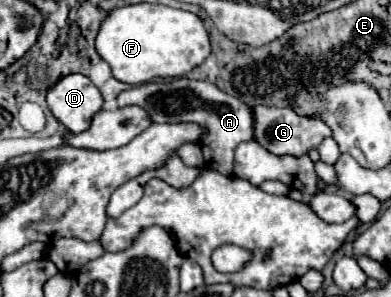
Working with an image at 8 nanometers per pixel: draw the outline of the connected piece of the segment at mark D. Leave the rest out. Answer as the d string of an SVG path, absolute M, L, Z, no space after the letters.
M67 74L61 76L49 90L47 90L47 106L53 112L53 116L71 132L83 132L89 128L89 122L97 110L103 106L103 98L99 88L83 74Z

